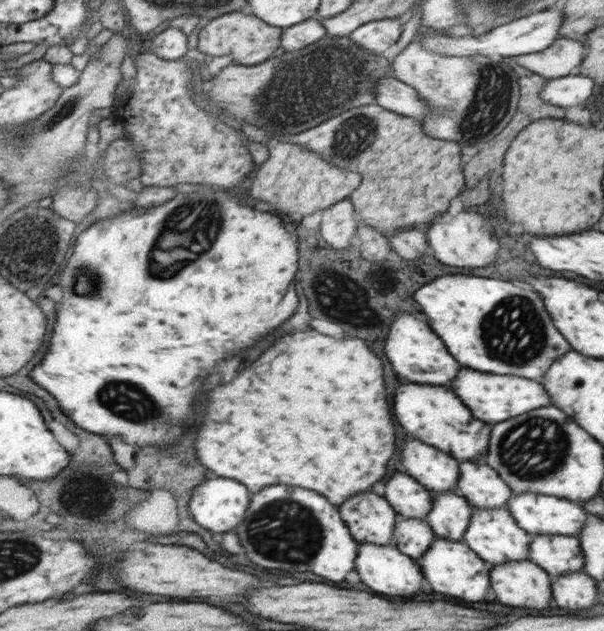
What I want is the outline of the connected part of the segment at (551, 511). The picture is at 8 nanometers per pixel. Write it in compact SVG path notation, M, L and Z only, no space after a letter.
M514 493L506 507L518 526L531 534L550 533L551 535L574 536L582 533L585 525L585 511L579 503L573 503L564 497L545 495L544 493Z

